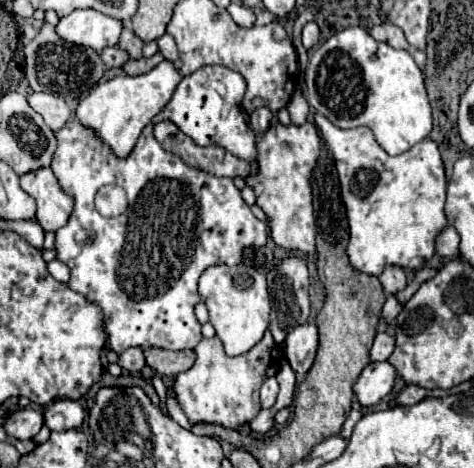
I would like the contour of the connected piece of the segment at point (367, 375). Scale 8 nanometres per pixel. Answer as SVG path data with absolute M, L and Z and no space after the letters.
M389 361L369 363L355 383L355 397L361 407L371 407L391 393L397 379L397 371Z

